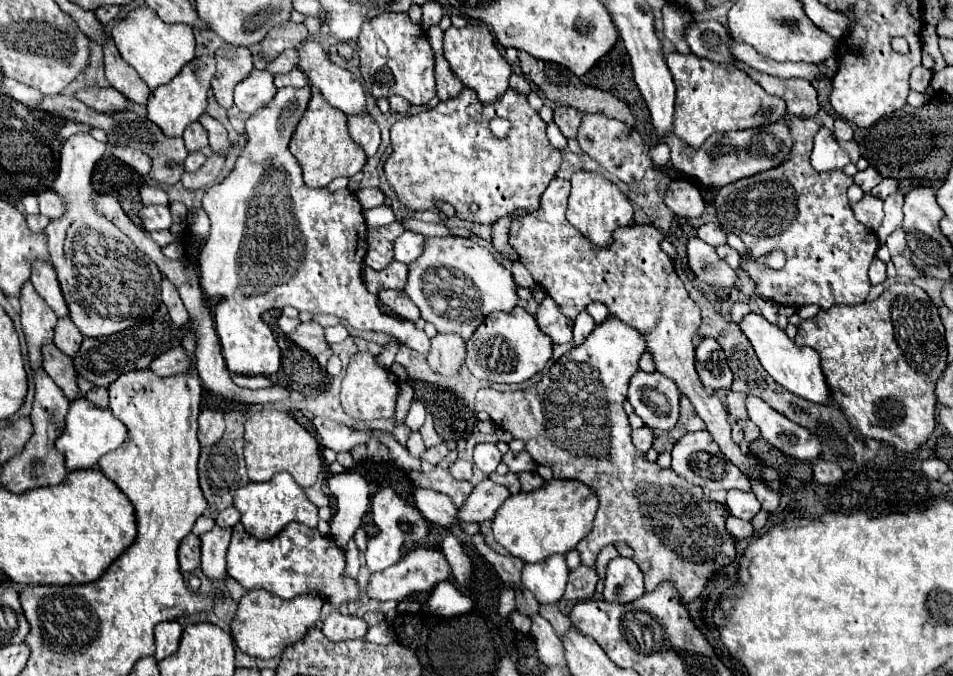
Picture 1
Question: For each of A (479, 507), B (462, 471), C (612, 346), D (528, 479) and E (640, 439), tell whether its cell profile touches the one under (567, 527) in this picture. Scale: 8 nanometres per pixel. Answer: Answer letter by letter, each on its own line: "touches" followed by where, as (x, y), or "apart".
A: touches (500, 506)
B: apart
C: touches (596, 497)
D: touches (535, 489)
E: apart

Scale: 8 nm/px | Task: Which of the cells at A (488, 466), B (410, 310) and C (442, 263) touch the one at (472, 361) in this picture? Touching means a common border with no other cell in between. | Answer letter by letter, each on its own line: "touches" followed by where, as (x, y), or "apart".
A: apart
B: apart
C: touches (486, 316)

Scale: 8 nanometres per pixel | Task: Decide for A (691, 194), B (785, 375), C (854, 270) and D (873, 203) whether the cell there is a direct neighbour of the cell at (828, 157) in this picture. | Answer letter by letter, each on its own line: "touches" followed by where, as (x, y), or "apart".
A: apart
B: apart
C: touches (810, 157)
D: apart

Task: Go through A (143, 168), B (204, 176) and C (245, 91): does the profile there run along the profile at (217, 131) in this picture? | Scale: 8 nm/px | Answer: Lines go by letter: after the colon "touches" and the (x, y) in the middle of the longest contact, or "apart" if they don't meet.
A: apart
B: touches (217, 152)
C: apart

